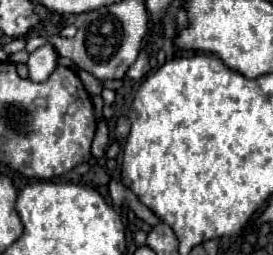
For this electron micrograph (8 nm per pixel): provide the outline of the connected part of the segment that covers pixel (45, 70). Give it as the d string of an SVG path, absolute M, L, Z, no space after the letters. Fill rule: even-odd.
M44 44L38 50L34 50L28 58L28 70L30 70L30 80L34 82L44 82L48 76L54 72L58 66L58 54L52 44Z

